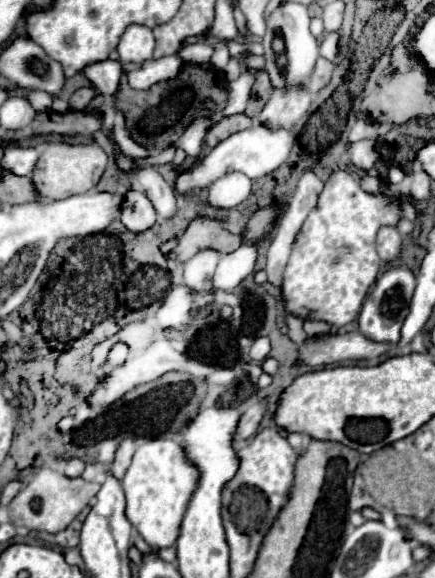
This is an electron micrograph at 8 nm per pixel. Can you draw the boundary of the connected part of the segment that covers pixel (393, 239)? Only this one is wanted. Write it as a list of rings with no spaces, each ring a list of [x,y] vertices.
[[[381,228],[377,234],[377,250],[379,250],[379,258],[385,264],[395,262],[403,250],[401,234],[395,228]]]

